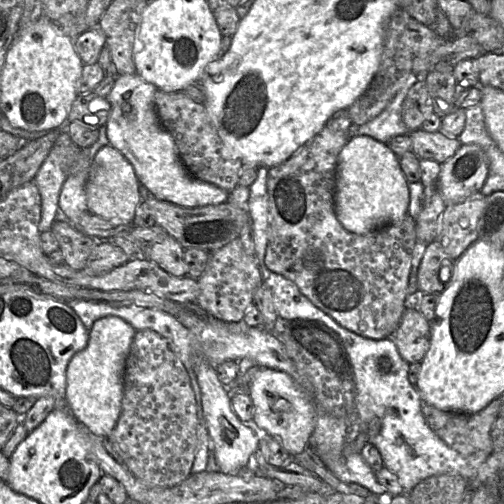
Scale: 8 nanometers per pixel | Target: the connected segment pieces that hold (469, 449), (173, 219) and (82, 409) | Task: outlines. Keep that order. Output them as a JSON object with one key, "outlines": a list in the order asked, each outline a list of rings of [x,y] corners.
{"outlines":[[[[502,396],[491,401],[483,410],[475,414],[443,411],[421,400],[422,413],[432,431],[448,446],[457,451],[471,465],[482,465],[493,453],[491,429],[502,402]]],[[[142,187],[142,201],[151,209],[156,224],[178,241],[184,249],[201,249],[213,252],[240,238],[243,227],[250,222],[247,209],[234,206],[229,201],[194,208],[185,208],[159,200]]],[[[102,317],[89,331],[87,346],[67,366],[64,400],[69,412],[93,435],[108,437],[120,417],[126,358],[135,335],[136,330],[120,317]]]]}

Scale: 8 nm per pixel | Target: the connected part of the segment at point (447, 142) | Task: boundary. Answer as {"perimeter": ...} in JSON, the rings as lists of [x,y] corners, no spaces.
{"perimeter":[[[418,129],[408,133],[412,141],[412,149],[419,159],[430,159],[443,164],[450,159],[462,145],[454,136],[447,136],[440,130],[426,132]]]}

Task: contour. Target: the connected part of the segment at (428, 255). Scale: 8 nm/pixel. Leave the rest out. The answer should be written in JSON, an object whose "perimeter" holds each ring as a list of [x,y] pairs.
{"perimeter":[[[436,240],[426,246],[418,268],[418,290],[423,293],[441,293],[451,280],[454,260]]]}

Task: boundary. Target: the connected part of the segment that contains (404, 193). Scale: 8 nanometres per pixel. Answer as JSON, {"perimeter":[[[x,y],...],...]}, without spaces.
{"perimeter":[[[351,135],[336,166],[334,207],[339,222],[356,235],[397,224],[408,214],[408,184],[399,157],[385,143],[366,135]]]}

